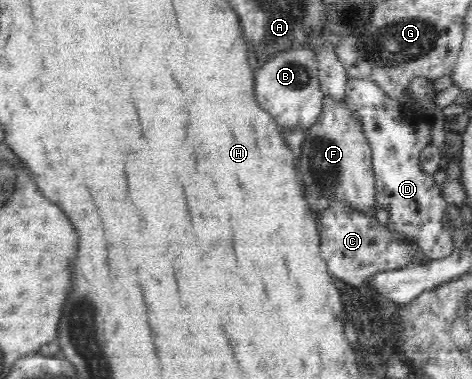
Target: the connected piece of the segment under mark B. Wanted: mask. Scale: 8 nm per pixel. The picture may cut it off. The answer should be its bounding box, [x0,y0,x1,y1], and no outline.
[254,47,323,128]

